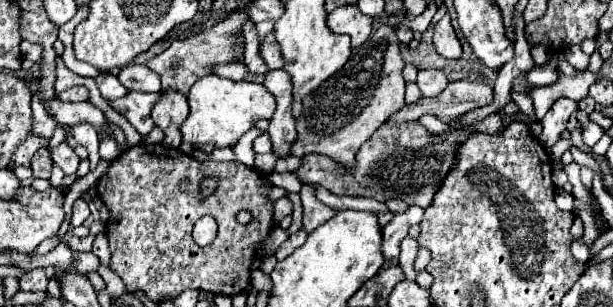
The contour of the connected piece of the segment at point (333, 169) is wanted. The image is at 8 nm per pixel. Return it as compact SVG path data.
M498 113L484 117L472 125L464 125L460 129L448 129L442 135L428 133L418 121L406 121L400 125L384 123L376 133L360 145L356 153L356 165L346 169L338 165L332 157L326 155L306 155L304 165L294 173L302 183L322 185L334 195L350 195L350 197L370 197L380 203L386 203L392 197L404 199L408 205L428 207L436 189L440 189L440 181L450 173L452 163L456 163L456 149L462 145L472 133L502 133L504 121Z

